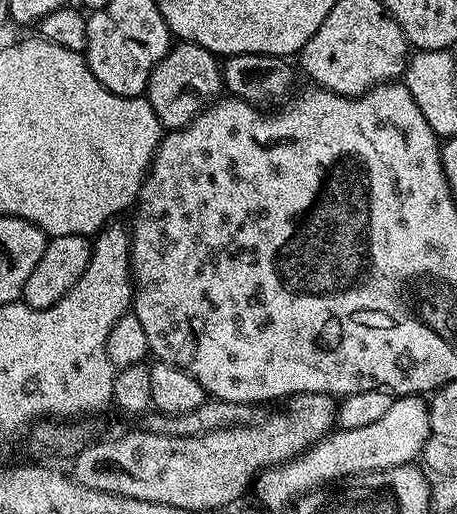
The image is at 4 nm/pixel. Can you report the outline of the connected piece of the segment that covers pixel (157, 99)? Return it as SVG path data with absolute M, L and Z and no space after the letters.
M177 41L170 46L163 61L155 65L149 84L145 86L144 98L149 100L151 109L155 109L155 117L159 117L162 128L177 131L180 127L186 127L222 95L221 63L218 56L194 43Z

